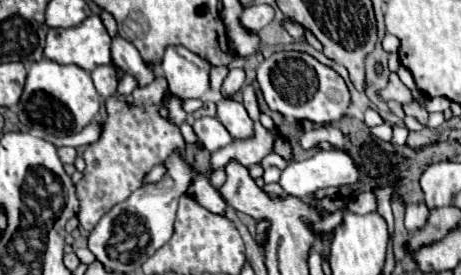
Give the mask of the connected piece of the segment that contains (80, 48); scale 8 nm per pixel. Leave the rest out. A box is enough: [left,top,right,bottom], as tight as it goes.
[45,16,111,72]

